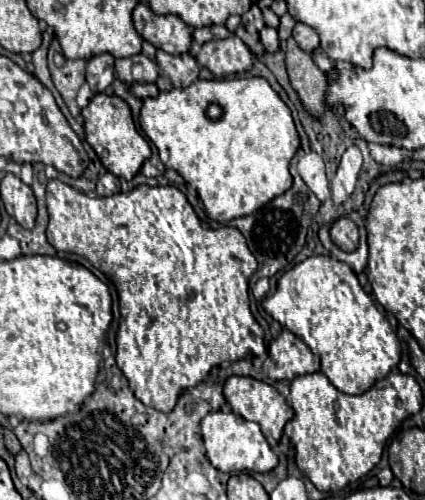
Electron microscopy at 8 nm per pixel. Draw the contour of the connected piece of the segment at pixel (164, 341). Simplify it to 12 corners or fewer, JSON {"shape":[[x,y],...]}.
{"shape":[[50,180],[48,242],[118,290],[116,364],[170,412],[266,352],[240,230],[176,186]]}

